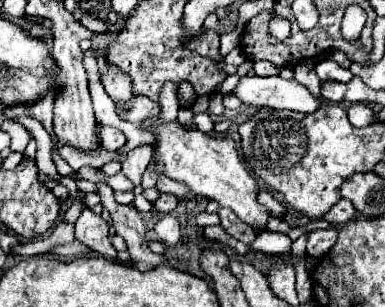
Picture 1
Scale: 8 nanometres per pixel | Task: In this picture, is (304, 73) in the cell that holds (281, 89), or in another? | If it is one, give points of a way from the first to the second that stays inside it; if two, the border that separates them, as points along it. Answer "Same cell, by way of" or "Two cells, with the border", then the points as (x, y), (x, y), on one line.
Two cells, with the border (295, 79), (300, 84), (303, 84), (311, 93), (313, 93), (314, 96), (321, 97)

